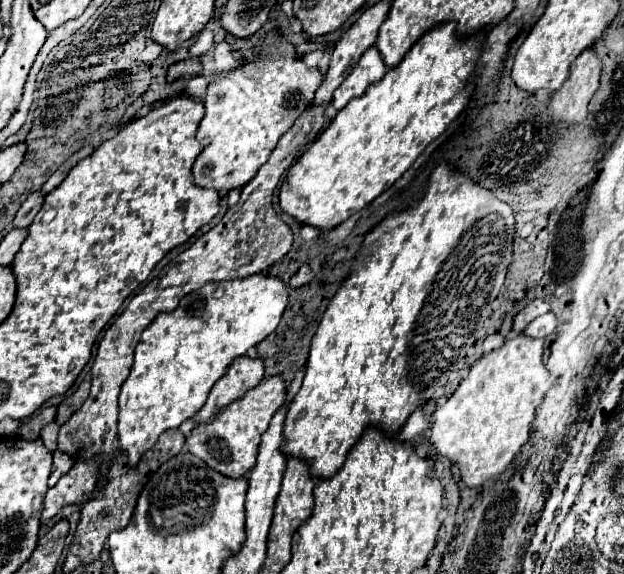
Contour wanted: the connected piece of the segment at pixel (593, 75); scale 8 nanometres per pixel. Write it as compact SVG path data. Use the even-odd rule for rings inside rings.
M587 47L571 65L569 79L553 93L549 103L551 117L567 123L581 123L587 117L587 105L599 87L601 59L593 47Z

